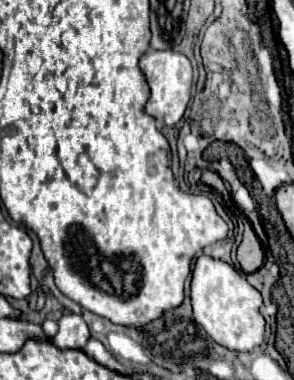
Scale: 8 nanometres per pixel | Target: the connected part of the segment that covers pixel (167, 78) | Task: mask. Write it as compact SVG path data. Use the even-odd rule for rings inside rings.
M146 51L140 59L140 69L150 87L150 97L144 105L144 111L154 119L164 121L164 125L176 125L182 119L190 101L192 67L188 57L176 51Z

